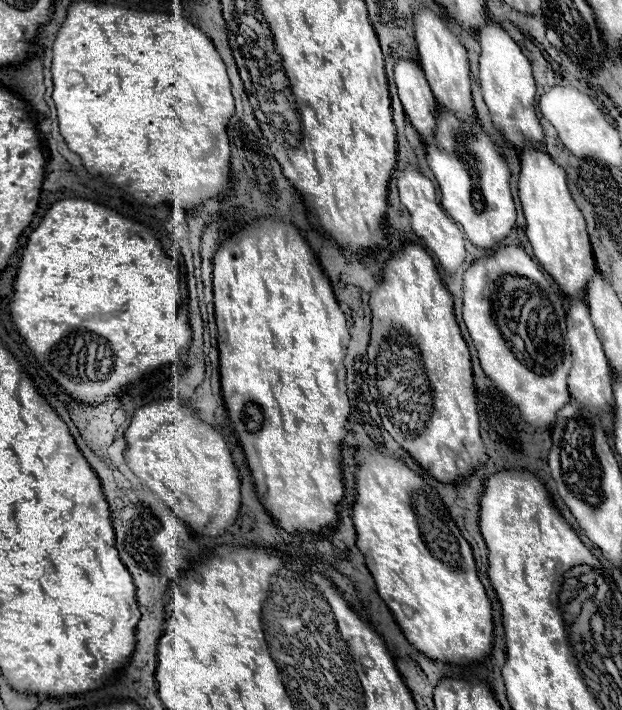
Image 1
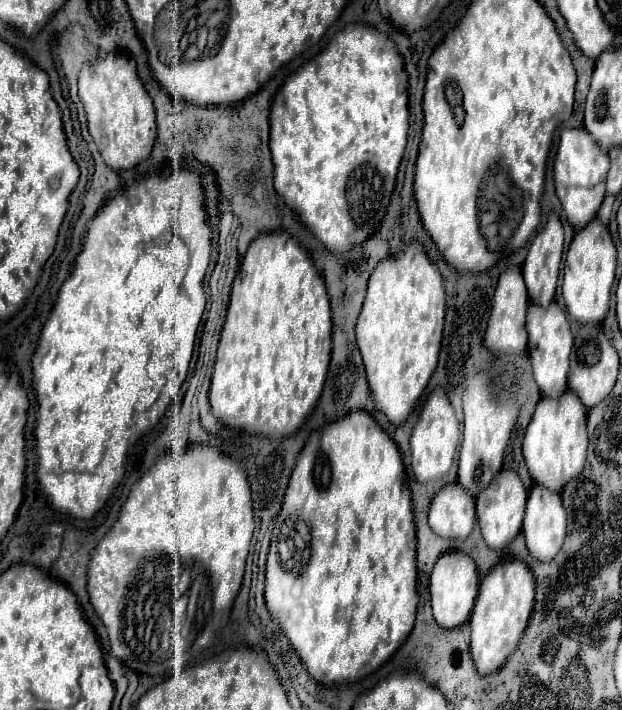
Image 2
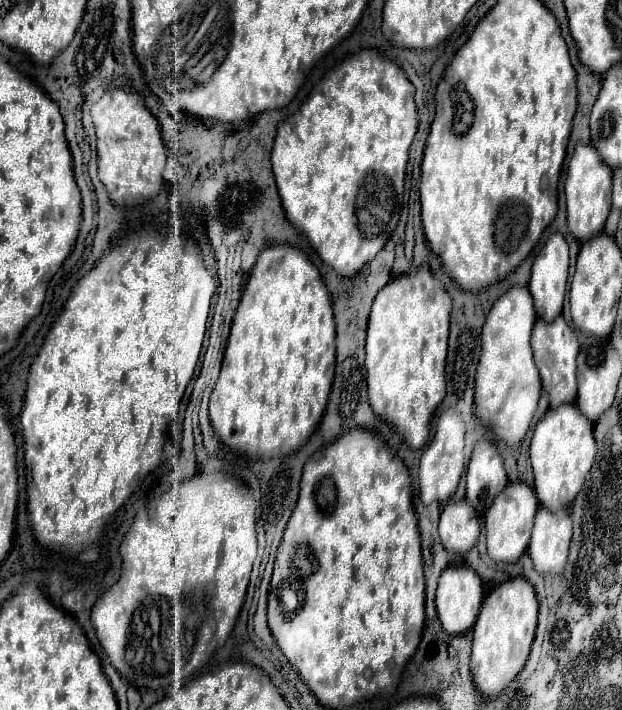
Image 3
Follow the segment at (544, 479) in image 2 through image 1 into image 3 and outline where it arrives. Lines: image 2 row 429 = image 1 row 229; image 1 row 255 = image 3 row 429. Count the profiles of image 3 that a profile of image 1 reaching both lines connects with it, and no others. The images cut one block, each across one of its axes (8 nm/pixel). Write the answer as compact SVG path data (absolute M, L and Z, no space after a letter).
M564 404L558 408L550 408L536 424L532 440L530 440L530 462L534 472L534 490L540 504L548 506L548 510L562 510L568 508L570 502L576 498L580 488L584 486L584 478L588 476L596 458L596 442L592 434L592 422L580 414L576 404Z

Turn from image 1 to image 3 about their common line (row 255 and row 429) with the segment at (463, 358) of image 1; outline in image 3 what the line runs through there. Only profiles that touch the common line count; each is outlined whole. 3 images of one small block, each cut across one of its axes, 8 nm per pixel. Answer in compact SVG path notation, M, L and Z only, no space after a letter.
M424 266L418 268L418 274L400 274L398 278L390 280L374 298L370 320L368 320L368 338L366 338L366 370L368 370L368 398L370 406L376 416L382 416L386 422L394 424L396 430L404 436L408 446L422 448L430 434L430 418L436 406L442 402L446 394L446 348L448 348L448 320L452 310L452 300L444 292L438 280L424 282L420 280L416 286L418 276L428 276Z

